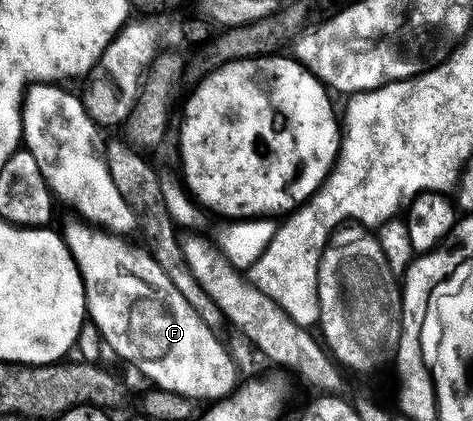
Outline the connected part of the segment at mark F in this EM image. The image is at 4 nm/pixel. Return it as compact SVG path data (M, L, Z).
M87 221L68 223L62 229L64 244L76 262L76 268L84 282L84 297L88 302L88 319L100 330L108 347L120 359L137 367L150 384L170 394L186 399L219 401L228 398L238 386L236 363L228 351L216 340L216 333L205 325L196 311L178 293L174 281L162 269L159 259L147 250L131 247L127 238L109 233Z

